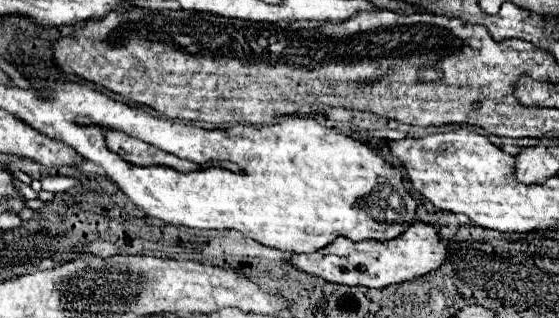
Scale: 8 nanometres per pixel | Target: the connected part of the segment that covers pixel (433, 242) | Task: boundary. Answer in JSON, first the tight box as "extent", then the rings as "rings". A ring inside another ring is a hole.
{"extent":[292,222,448,288],"rings":[[[414,222],[410,228],[388,242],[350,242],[348,238],[336,238],[322,250],[314,254],[294,254],[292,264],[304,272],[322,276],[328,282],[346,284],[346,286],[366,286],[366,288],[386,288],[390,284],[400,284],[426,276],[428,272],[438,270],[448,258],[448,246],[442,242],[438,230],[426,222]]]}

